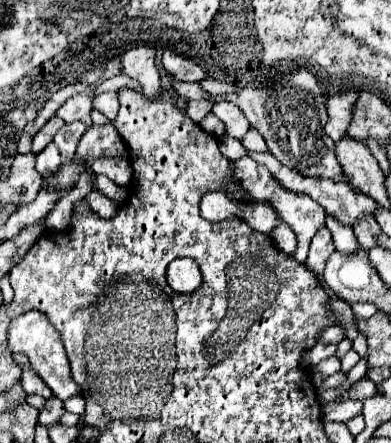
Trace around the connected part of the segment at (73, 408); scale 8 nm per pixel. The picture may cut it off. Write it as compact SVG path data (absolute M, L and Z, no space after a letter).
M74 396L63 402L64 408L71 413L84 415L85 400L81 396Z

